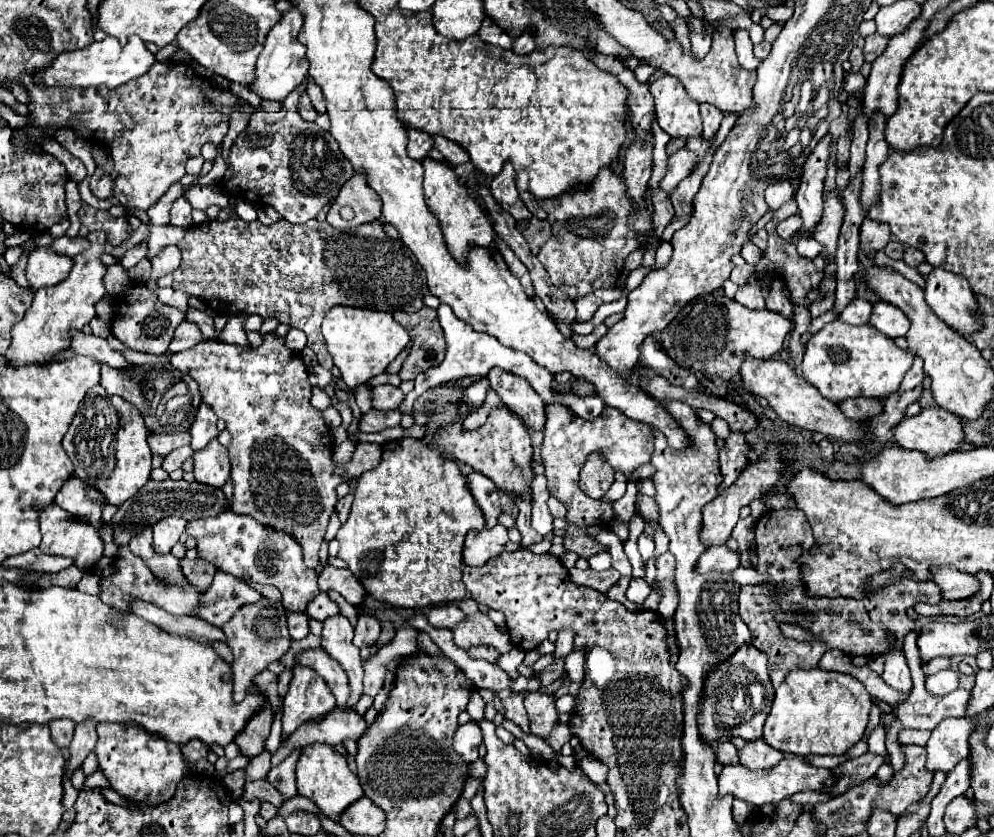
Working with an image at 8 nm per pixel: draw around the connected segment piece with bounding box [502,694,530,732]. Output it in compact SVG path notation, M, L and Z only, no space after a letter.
M512 694L510 698L506 698L502 702L502 706L504 706L504 718L512 720L514 724L518 724L524 732L530 732L528 726L526 726L526 710L524 710L520 694Z

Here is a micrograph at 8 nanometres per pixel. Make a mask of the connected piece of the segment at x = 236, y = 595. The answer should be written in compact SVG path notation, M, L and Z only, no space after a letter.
M218 570L210 588L202 596L202 614L198 614L198 618L214 626L222 626L240 606L258 602L258 598L262 598L262 594L258 594L246 582Z

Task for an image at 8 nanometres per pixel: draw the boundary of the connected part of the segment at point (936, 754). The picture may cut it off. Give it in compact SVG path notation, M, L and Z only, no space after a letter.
M946 718L926 744L926 768L930 772L950 772L970 752L968 738L974 732L974 724L968 718Z

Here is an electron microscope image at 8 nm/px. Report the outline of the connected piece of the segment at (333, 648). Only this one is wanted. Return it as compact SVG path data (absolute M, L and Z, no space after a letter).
M336 614L328 620L324 620L324 630L322 630L322 648L340 662L344 672L348 674L348 684L350 684L350 698L344 706L344 710L350 710L356 706L356 702L362 696L362 662L360 662L360 652L352 644L352 632L354 628L350 626L350 620L342 614Z

